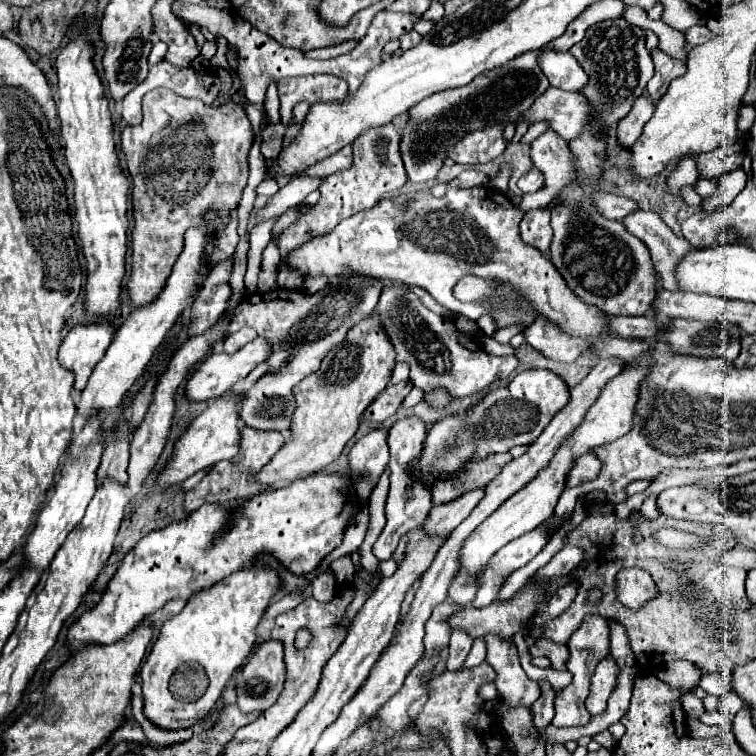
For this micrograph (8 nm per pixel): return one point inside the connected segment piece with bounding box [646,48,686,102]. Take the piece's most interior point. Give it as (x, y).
(666, 69)

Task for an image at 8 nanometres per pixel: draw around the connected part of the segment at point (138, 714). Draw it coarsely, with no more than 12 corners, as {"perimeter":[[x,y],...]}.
{"perimeter":[[132,702],[130,716],[140,724],[146,738],[158,746],[170,746],[192,736],[192,728],[164,730],[154,726]]}

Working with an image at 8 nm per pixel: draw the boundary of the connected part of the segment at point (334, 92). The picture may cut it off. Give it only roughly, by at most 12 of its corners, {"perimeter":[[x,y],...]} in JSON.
{"perimeter":[[312,74],[282,78],[282,122],[290,122],[300,100],[310,104],[342,100],[348,84],[342,78]]}

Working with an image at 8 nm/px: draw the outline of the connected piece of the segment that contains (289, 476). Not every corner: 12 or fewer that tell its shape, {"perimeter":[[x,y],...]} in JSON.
{"perimeter":[[358,322],[294,388],[292,438],[250,478],[324,470],[388,386],[394,348]]}

